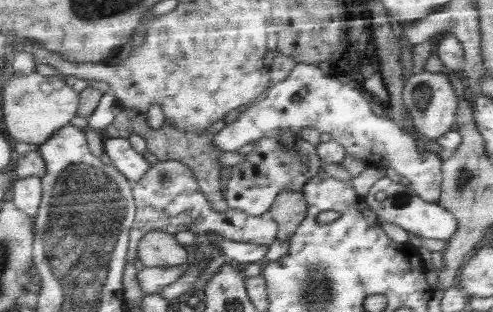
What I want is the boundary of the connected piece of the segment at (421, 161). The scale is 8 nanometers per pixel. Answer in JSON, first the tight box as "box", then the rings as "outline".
{"box":[211,64,443,202],"outline":[[[296,64],[290,75],[284,81],[273,84],[260,101],[256,101],[254,105],[250,105],[248,109],[232,117],[228,127],[222,128],[211,139],[211,143],[224,152],[236,152],[247,143],[259,140],[261,137],[273,136],[286,130],[296,134],[304,128],[314,128],[320,133],[330,134],[332,140],[344,147],[346,155],[366,161],[368,167],[376,167],[376,169],[392,167],[400,176],[404,176],[410,181],[414,193],[424,201],[437,202],[442,195],[443,158],[431,152],[425,152],[423,155],[418,153],[415,139],[412,136],[408,135],[393,119],[381,118],[368,109],[365,99],[361,97],[358,90],[346,87],[340,81],[334,80],[330,74],[324,73],[324,70],[320,69],[319,64]]]}

